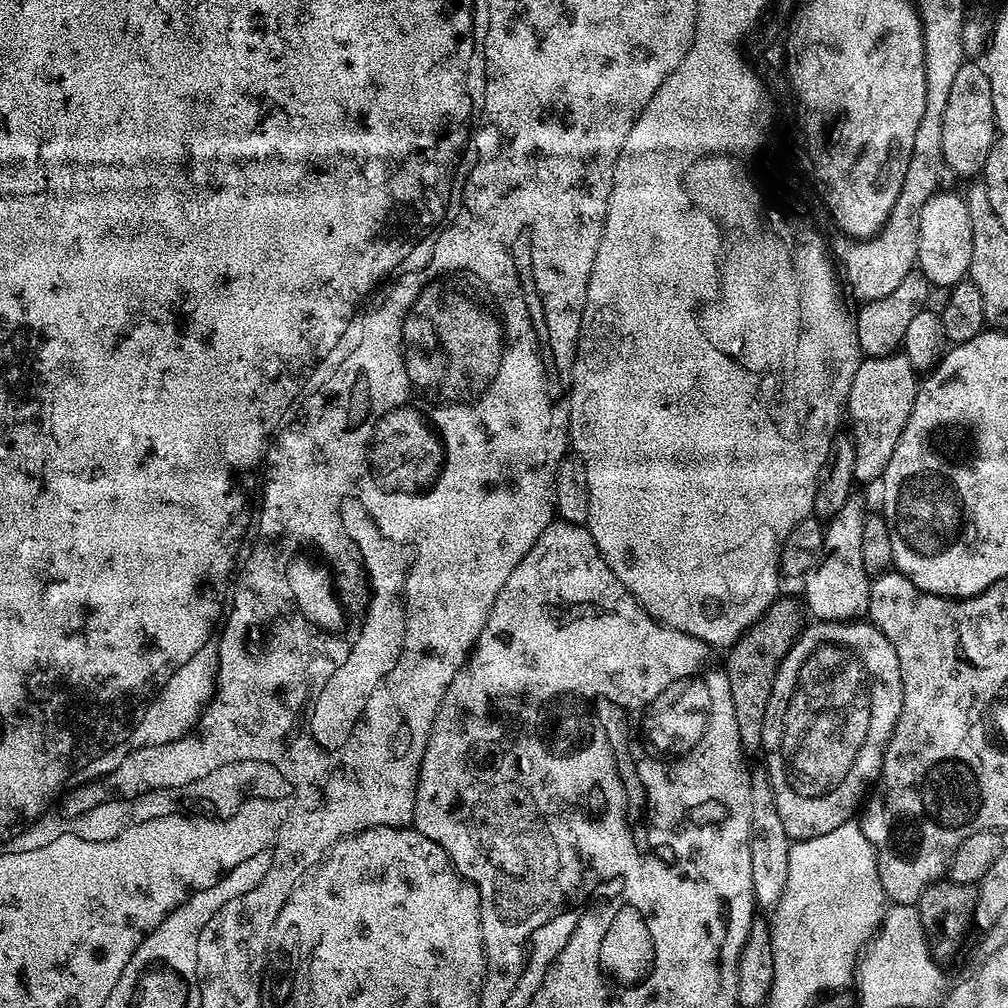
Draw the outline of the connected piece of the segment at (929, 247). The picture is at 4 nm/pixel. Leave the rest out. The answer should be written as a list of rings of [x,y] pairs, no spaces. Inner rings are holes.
[[[936,193],[927,200],[919,216],[919,258],[917,267],[933,287],[949,288],[968,275],[973,250],[973,227],[967,201],[954,194]]]

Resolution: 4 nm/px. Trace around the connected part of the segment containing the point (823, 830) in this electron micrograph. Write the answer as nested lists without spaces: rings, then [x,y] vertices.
[[[812,622],[801,631],[794,646],[786,654],[784,661],[780,663],[780,669],[774,678],[770,706],[766,706],[766,726],[762,730],[762,748],[765,753],[768,751],[766,767],[770,786],[774,794],[774,802],[778,806],[778,818],[782,818],[782,826],[786,830],[789,841],[818,838],[818,834],[827,834],[829,830],[835,830],[837,826],[849,823],[857,815],[862,801],[869,795],[870,789],[876,781],[880,779],[880,767],[884,761],[884,747],[888,745],[888,739],[894,730],[903,705],[904,695],[900,681],[898,654],[894,654],[894,646],[890,646],[888,639],[872,623]]]

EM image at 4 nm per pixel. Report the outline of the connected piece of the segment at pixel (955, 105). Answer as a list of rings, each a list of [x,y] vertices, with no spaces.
[[[965,62],[954,78],[954,87],[950,90],[950,99],[946,102],[946,110],[942,114],[942,154],[947,171],[957,172],[960,176],[972,176],[968,178],[979,177],[986,166],[986,158],[990,158],[990,150],[997,135],[994,98],[990,95],[990,78],[986,78],[979,63]]]

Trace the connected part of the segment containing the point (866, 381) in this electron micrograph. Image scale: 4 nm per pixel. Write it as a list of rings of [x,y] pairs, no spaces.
[[[893,354],[874,359],[867,357],[861,361],[858,370],[852,376],[852,385],[846,405],[846,416],[852,419],[850,435],[854,442],[853,481],[857,485],[879,481],[884,475],[894,446],[906,430],[910,410],[914,410],[918,374],[903,354]]]

